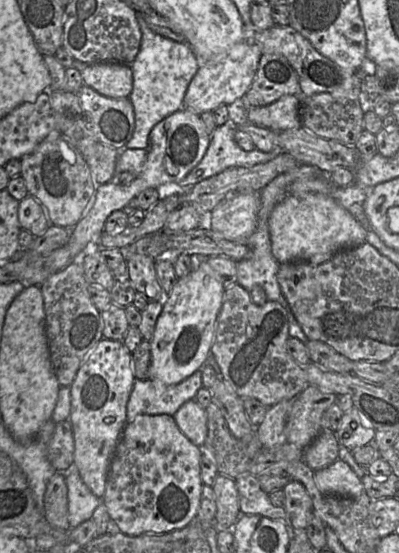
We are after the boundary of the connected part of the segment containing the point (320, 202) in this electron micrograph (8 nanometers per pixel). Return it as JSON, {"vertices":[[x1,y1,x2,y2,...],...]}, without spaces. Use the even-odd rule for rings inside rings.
{"vertices":[[322,193,287,195,271,212,268,227,272,254,279,264,303,261,319,265,341,250,366,242,360,223,336,200]]}

